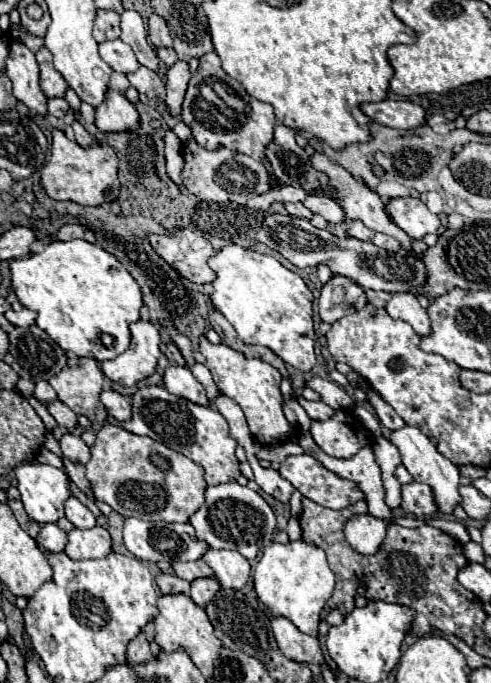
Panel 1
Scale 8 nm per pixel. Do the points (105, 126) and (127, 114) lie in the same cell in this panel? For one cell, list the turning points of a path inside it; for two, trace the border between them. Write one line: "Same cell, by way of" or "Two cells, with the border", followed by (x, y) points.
Same cell, by way of (116, 123)

